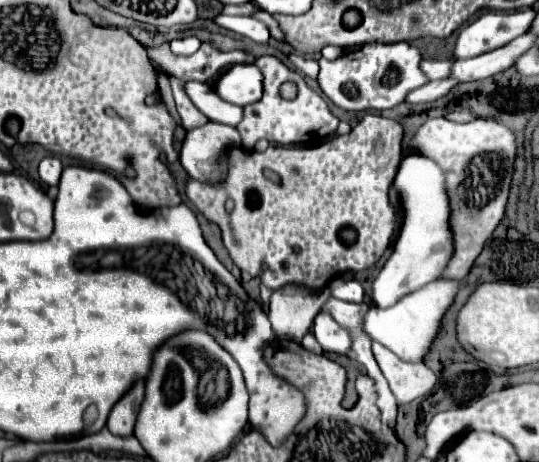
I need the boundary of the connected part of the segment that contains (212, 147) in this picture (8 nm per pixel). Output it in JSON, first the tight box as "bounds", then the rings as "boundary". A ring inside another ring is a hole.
{"bounds":[180,122,242,184],"boundary":[[[208,122],[200,128],[194,128],[186,132],[186,138],[180,148],[180,162],[184,170],[190,174],[190,178],[204,182],[204,184],[218,184],[226,178],[228,174],[228,148],[232,146],[242,146],[240,134],[234,126],[218,124],[218,122]]]}

